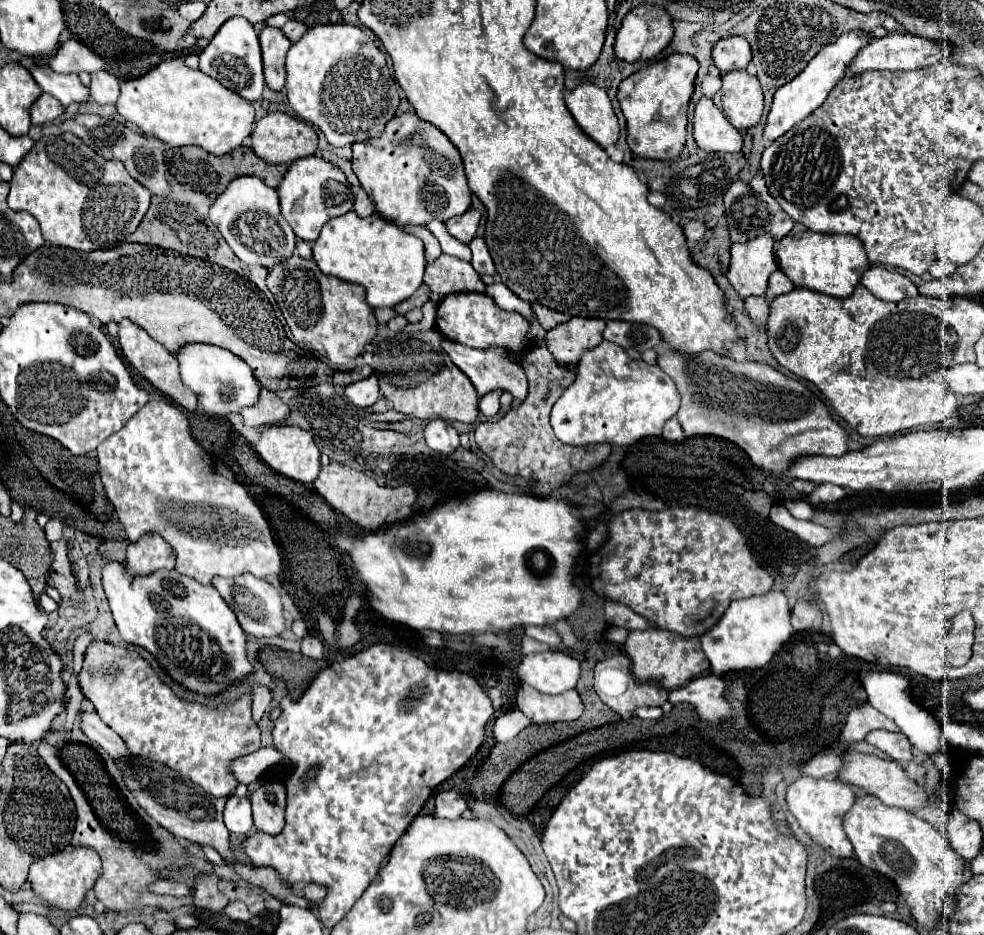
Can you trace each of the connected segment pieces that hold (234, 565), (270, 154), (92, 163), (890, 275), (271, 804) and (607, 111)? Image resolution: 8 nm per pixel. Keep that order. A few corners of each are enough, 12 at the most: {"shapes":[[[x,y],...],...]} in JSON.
{"shapes":[[[149,401],[97,453],[129,541],[175,569],[283,573],[259,505]],[[283,111],[251,133],[267,163],[293,163],[317,149],[315,129]],[[71,133],[37,139],[9,207],[45,241],[121,245],[149,189]],[[881,265],[863,273],[861,283],[883,301],[915,297],[917,287]],[[265,783],[251,793],[255,827],[285,827],[285,787]],[[583,83],[565,95],[579,127],[603,149],[617,141],[605,89]]]}

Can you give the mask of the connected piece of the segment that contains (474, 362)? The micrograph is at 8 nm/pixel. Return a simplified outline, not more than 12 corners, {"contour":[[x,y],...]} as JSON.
{"contour":[[443,339],[443,351],[479,397],[503,389],[523,403],[527,379],[503,349]]}

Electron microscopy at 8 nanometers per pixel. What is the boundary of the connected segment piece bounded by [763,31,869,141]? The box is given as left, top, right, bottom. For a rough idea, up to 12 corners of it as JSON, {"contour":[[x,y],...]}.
{"contour":[[863,31],[825,45],[773,95],[763,139],[811,115],[869,43]]}

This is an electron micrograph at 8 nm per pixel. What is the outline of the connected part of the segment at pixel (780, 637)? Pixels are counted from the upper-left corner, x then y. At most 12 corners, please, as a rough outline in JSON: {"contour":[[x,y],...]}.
{"contour":[[779,591],[733,601],[701,637],[713,673],[759,669],[795,633]]}

